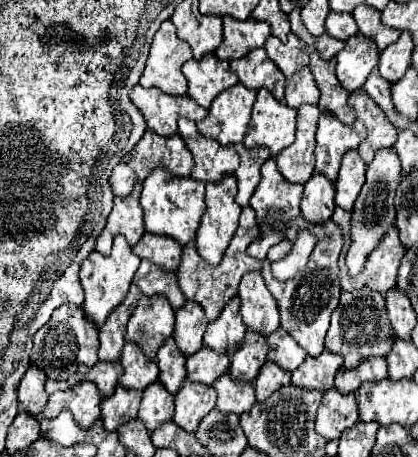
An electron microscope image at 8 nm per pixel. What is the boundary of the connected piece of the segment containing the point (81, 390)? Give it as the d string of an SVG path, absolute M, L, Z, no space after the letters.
M80 382L70 390L54 392L48 398L44 414L58 414L68 408L80 428L90 428L100 416L100 392L92 382Z

